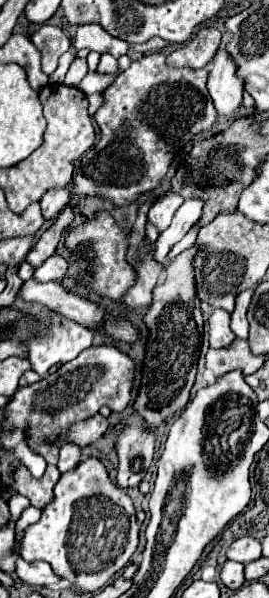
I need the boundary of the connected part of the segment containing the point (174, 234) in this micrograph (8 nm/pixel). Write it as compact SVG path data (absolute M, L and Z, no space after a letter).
M188 198L188 200L184 200L184 204L176 210L176 214L174 214L174 218L172 218L172 224L158 236L158 240L156 240L156 250L154 250L154 260L158 262L158 264L162 264L162 266L166 266L168 264L168 252L170 252L170 248L178 242L178 240L182 240L182 236L196 224L196 220L200 218L200 214L202 214L202 206L204 206L204 202L202 200L194 200L194 198Z

